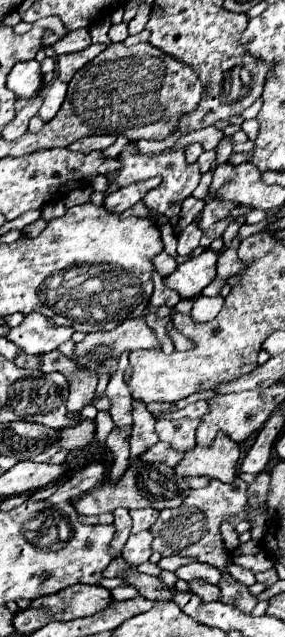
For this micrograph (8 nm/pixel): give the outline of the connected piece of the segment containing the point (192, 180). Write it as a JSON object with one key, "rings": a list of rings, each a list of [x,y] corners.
{"rings":[[[130,141],[116,159],[120,161],[120,169],[108,177],[110,185],[114,183],[116,187],[126,187],[130,183],[150,179],[154,175],[162,177],[162,183],[156,189],[146,193],[144,203],[146,203],[146,207],[150,207],[150,211],[166,215],[166,217],[178,217],[180,203],[198,187],[198,181],[200,181],[200,175],[202,175],[200,169],[198,169],[198,163],[186,163],[184,161],[184,149],[170,149],[170,151],[164,151],[164,153],[158,153],[158,155],[140,153],[136,143]]]}

